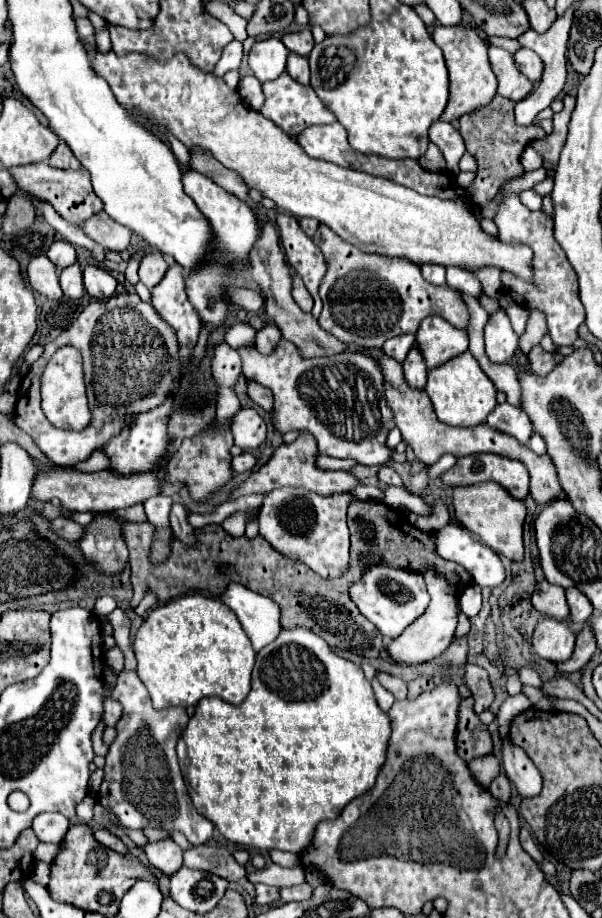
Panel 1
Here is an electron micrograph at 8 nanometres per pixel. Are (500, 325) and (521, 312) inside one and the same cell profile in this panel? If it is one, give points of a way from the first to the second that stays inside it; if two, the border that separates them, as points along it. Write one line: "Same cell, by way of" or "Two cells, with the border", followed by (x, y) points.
Two cells, with the border (504, 308), (505, 313), (509, 317), (514, 332), (516, 332), (517, 336), (519, 337)

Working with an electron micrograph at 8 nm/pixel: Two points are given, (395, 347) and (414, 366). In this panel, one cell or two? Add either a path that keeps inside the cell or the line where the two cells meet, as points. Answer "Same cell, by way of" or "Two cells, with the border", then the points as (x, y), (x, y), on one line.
Two cells, with the border (402, 363), (406, 359), (408, 352), (414, 347), (414, 344), (416, 343)

